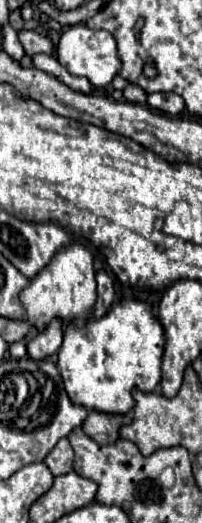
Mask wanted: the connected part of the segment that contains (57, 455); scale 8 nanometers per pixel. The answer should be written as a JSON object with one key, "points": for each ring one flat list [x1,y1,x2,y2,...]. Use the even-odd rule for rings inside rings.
{"points":[[61,438,55,444,55,448,47,454,45,464,49,466,53,476,61,476,61,474,67,474,73,470,73,448,67,438]]}

